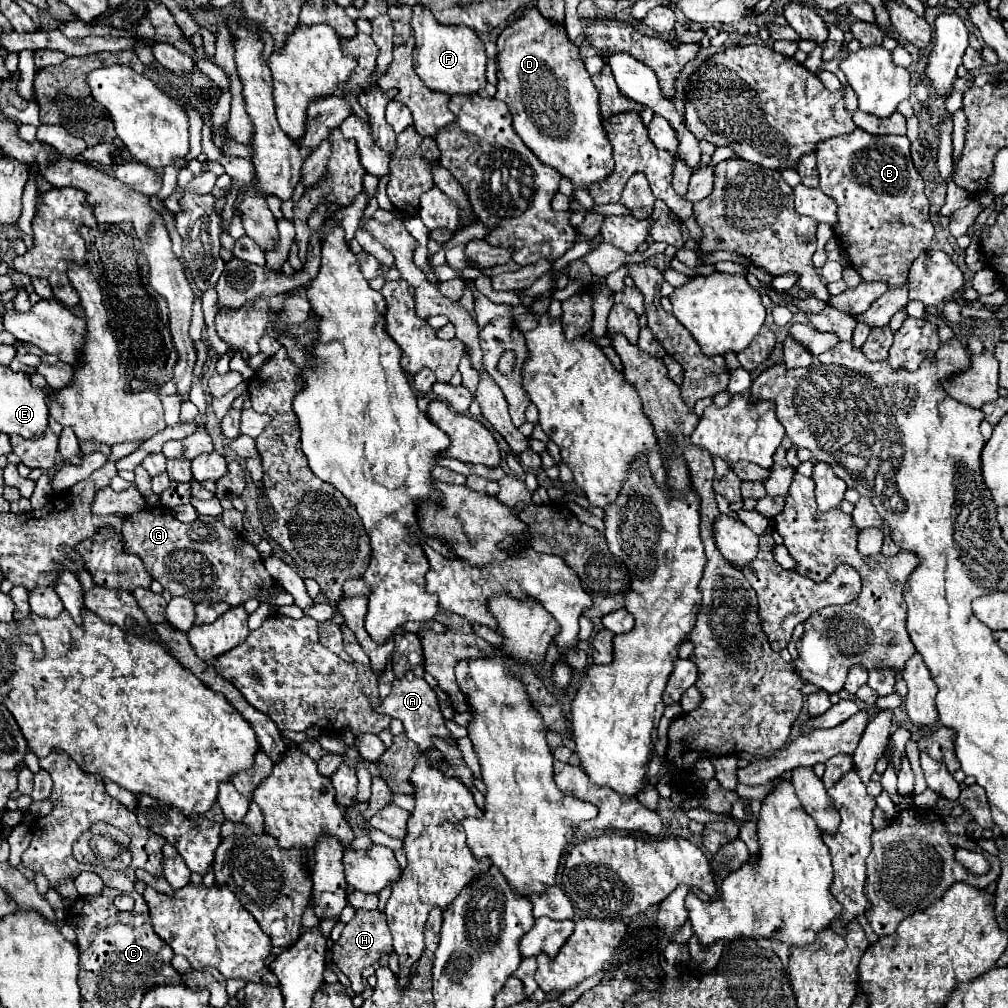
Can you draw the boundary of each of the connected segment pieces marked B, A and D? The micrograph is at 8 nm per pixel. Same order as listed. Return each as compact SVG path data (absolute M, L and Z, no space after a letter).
M864 129L826 139L816 149L820 189L838 205L838 219L832 225L842 251L850 257L852 267L864 281L884 281L888 285L902 285L906 281L912 261L930 247L934 227L928 217L928 197L924 195L924 181L912 165L910 141L906 135L872 135Z
M404 673L404 677L396 679L392 683L392 691L388 697L384 697L382 701L378 701L374 705L374 709L378 713L384 713L392 719L400 719L402 725L404 725L404 733L408 739L412 739L420 751L428 751L432 749L432 739L430 737L450 737L450 731L444 727L444 717L438 709L438 703L436 703L436 695L432 691L432 687L422 679L422 677L416 677L412 673Z
M536 7L528 9L520 19L508 25L498 35L498 85L496 99L504 101L514 119L514 129L526 147L548 167L554 167L560 175L568 177L574 185L588 187L594 181L602 181L614 169L612 145L602 129L602 117L598 109L598 89L594 87L590 73L578 53L578 45L568 39L566 27L556 21L548 21Z

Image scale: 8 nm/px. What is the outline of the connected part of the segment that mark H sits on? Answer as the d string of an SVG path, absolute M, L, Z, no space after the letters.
M358 909L358 913L354 915L354 919L346 925L346 929L342 931L338 941L334 943L331 949L344 949L342 955L334 955L334 963L338 965L338 969L350 979L350 987L356 995L360 995L364 991L362 985L362 969L368 967L378 961L378 957L382 953L390 953L392 951L392 937L388 931L388 923L386 923L386 915L380 911L368 911L368 909Z

